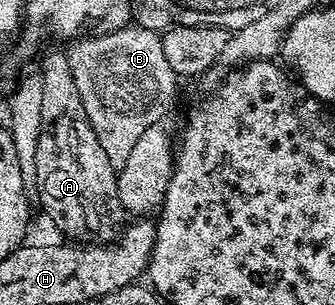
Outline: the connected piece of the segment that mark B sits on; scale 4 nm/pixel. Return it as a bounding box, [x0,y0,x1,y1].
[67,23,176,171]

